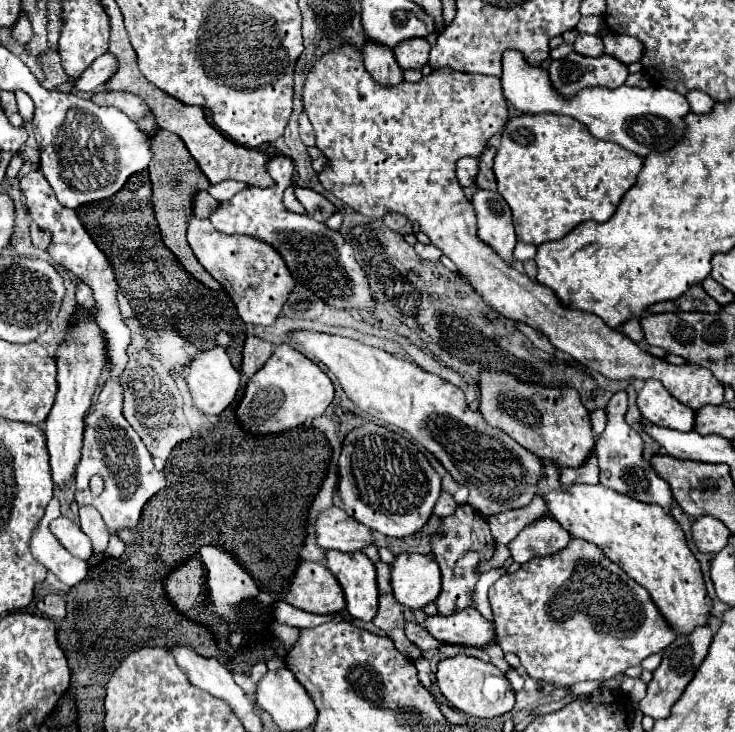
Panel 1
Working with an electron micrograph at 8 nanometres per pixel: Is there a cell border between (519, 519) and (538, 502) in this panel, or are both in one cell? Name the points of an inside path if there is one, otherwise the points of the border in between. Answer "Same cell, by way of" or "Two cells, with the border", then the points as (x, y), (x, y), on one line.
Same cell, by way of (529, 513)

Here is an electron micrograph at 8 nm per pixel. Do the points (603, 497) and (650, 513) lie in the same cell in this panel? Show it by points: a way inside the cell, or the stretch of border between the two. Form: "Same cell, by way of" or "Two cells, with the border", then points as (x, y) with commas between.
Same cell, by way of (627, 508)

